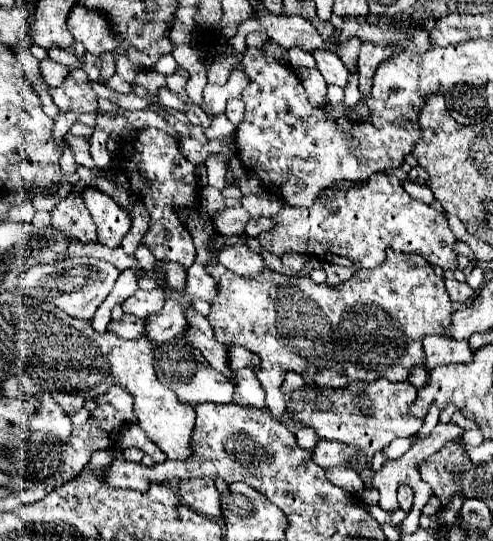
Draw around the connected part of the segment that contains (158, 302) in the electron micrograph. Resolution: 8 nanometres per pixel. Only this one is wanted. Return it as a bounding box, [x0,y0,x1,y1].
[123,289,165,317]

